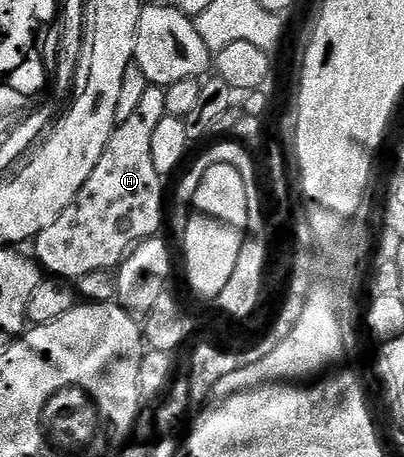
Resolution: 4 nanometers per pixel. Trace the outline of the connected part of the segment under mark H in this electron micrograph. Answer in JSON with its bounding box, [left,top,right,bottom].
[34,85,168,279]

